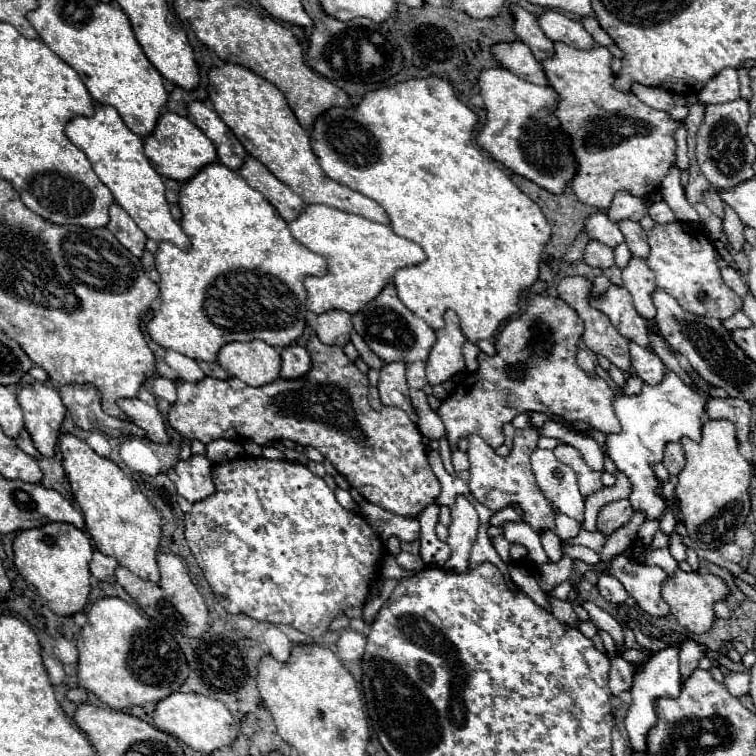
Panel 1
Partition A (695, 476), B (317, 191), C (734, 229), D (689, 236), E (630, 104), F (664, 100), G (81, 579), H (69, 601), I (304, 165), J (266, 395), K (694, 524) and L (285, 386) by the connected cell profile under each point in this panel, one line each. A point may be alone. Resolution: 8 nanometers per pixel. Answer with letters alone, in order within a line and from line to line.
A K
B I
C
D
E
F
G H
J L

